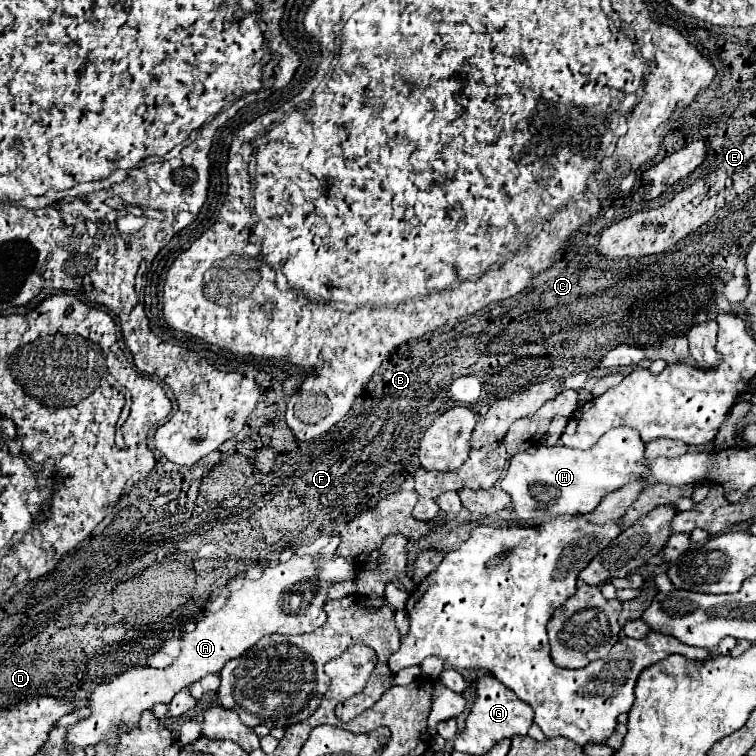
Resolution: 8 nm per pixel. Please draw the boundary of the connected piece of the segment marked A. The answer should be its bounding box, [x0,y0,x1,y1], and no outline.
[66,555,356,749]

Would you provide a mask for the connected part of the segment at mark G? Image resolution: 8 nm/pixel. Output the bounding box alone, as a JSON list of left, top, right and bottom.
[454,677,534,755]

